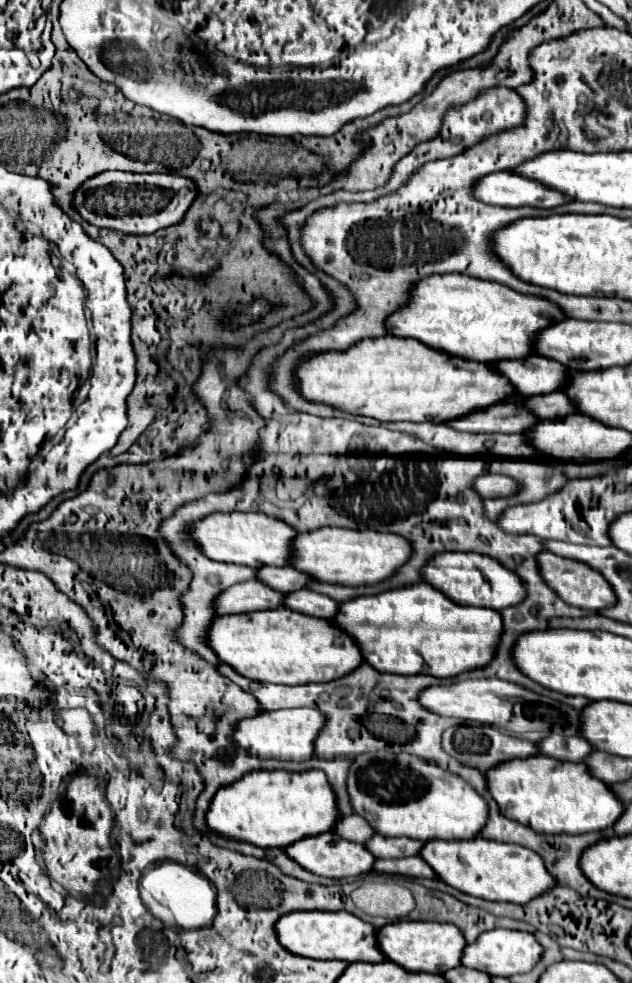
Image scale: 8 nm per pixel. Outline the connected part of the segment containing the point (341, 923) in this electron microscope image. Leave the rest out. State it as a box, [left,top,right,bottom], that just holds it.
[275,911,385,963]

